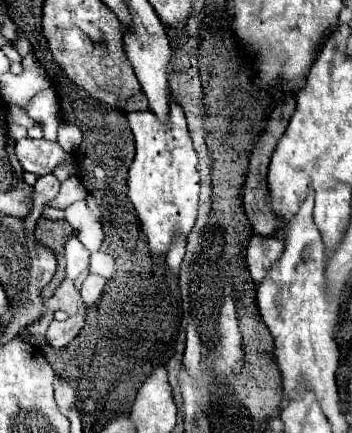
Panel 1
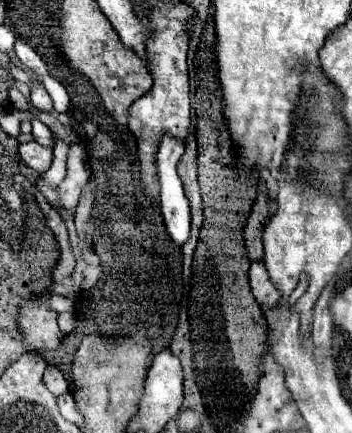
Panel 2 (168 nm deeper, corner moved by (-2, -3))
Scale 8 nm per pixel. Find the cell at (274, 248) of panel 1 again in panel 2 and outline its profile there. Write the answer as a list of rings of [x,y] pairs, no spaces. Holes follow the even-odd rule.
[[[253,261],[253,263],[251,263],[249,281],[251,281],[251,291],[253,291],[257,303],[261,305],[263,311],[267,311],[267,309],[271,309],[271,307],[277,305],[281,293],[279,293],[279,291],[273,287],[273,283],[269,281],[265,263],[261,263],[261,261]]]

